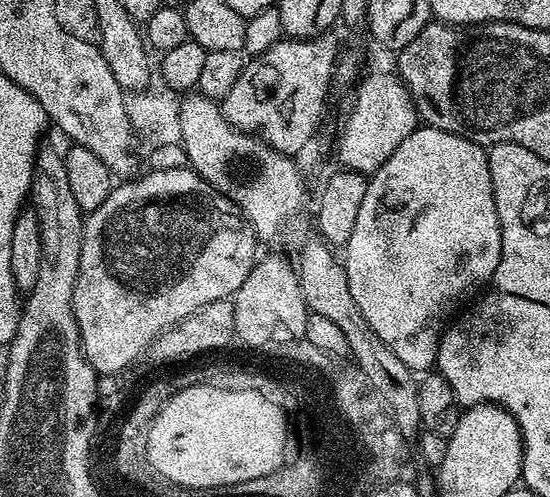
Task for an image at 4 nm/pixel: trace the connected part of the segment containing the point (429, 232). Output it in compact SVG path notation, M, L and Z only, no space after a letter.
M414 129L389 159L369 174L364 203L360 203L356 227L352 227L352 239L348 239L344 253L348 291L352 291L356 307L360 307L360 315L368 319L368 327L392 347L404 367L412 371L433 370L443 330L459 312L458 304L473 289L481 290L493 278L500 263L502 228L494 202L487 150L448 131Z

